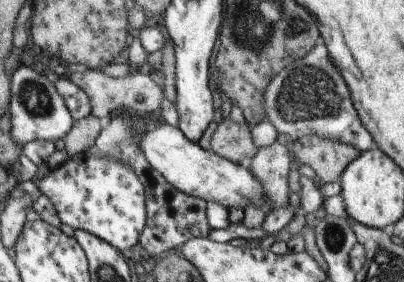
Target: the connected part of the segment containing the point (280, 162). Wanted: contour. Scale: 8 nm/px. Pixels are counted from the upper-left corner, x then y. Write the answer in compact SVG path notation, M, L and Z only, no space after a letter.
M278 142L258 149L257 154L246 163L249 170L261 181L266 199L267 212L288 205L288 172L292 163L289 146Z

